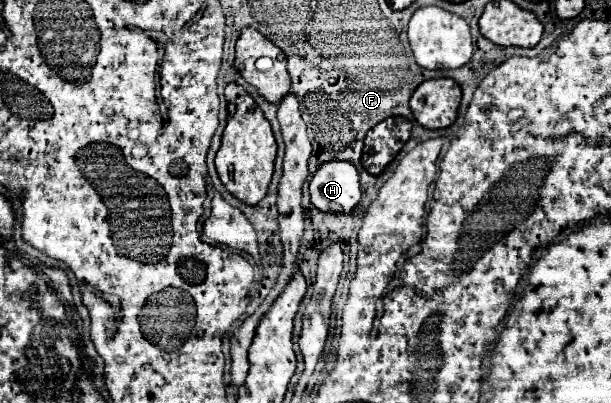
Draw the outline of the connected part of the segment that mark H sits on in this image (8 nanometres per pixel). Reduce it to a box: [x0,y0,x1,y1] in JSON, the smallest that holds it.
[310,160,360,214]

